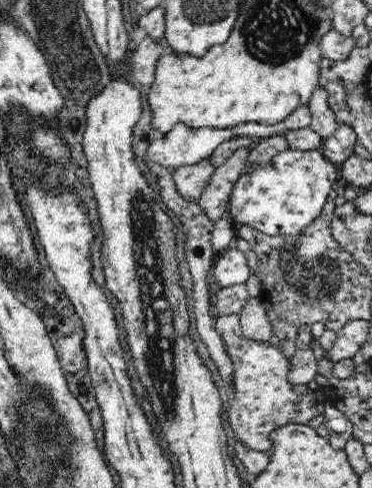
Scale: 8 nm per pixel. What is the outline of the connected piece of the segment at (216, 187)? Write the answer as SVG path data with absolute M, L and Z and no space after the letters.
M238 148L223 164L214 169L207 189L203 191L198 203L213 223L217 219L229 220L227 201L232 195L233 185L237 183L237 179L249 163L248 155L251 148Z

